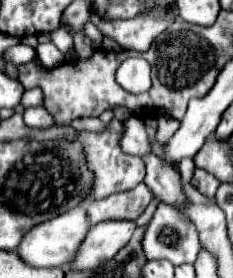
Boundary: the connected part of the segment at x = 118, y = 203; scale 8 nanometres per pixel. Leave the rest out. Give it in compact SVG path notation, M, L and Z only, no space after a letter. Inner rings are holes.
M140 183L132 191L116 193L116 195L102 199L102 201L94 201L88 207L90 225L110 221L110 219L134 221L138 215L142 215L142 211L148 207L150 201L152 201L152 193L146 189L144 183Z

